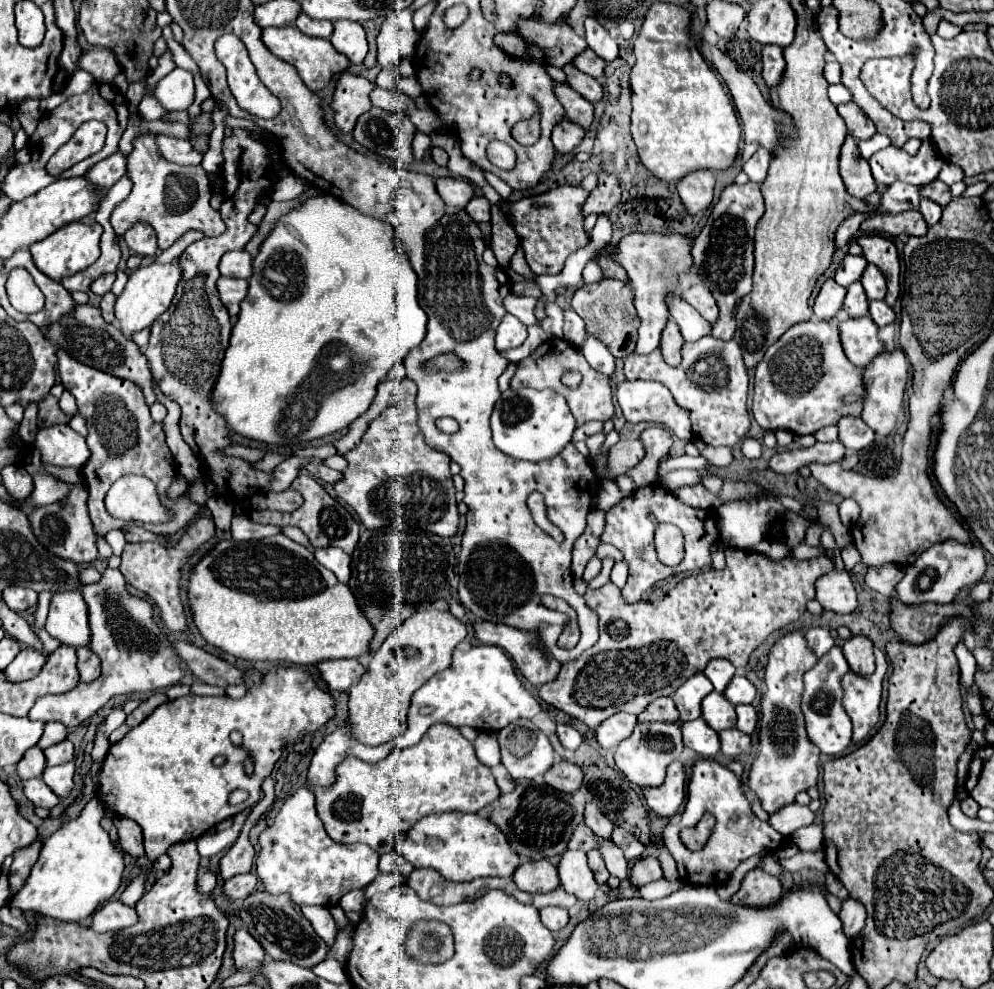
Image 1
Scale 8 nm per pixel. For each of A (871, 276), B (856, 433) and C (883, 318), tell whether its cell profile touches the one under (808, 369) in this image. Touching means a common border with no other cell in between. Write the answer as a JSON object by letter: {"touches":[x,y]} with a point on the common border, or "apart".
{"A":"apart","B":{"touches":[847,415]},"C":"apart"}

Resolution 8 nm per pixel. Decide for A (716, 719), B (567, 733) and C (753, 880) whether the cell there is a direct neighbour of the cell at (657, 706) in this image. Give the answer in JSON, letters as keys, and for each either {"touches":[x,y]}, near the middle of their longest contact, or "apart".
{"A":"apart","B":"apart","C":"apart"}

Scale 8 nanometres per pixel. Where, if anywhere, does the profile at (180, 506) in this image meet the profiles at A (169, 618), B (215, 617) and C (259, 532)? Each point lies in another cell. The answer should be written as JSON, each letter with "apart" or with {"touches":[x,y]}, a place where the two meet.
{"A":{"touches":[191,522]},"B":"apart","C":"apart"}

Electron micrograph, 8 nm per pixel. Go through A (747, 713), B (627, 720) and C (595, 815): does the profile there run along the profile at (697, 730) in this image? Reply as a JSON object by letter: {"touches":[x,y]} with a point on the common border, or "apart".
{"A":"apart","B":"apart","C":"apart"}

